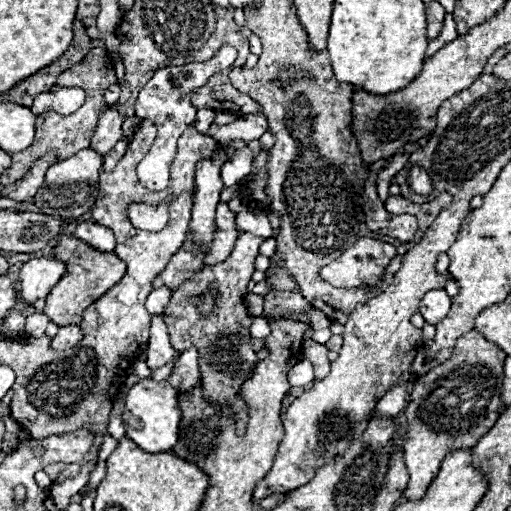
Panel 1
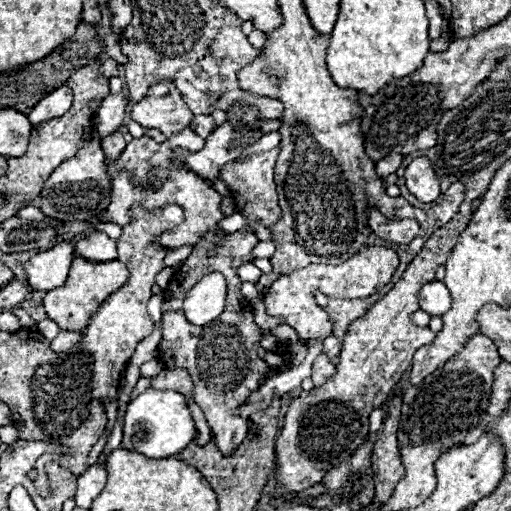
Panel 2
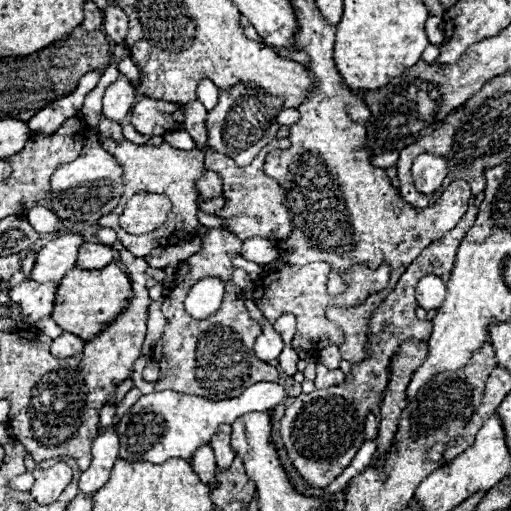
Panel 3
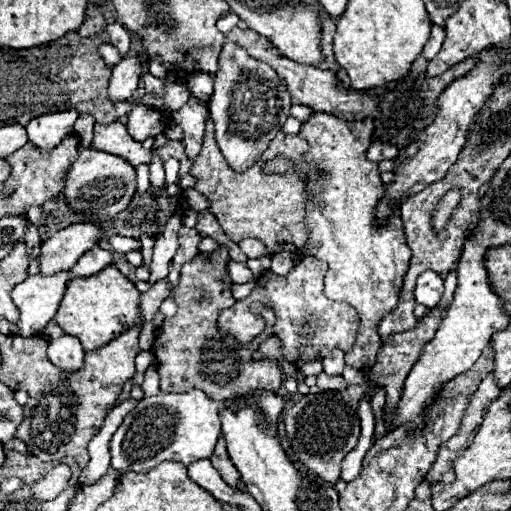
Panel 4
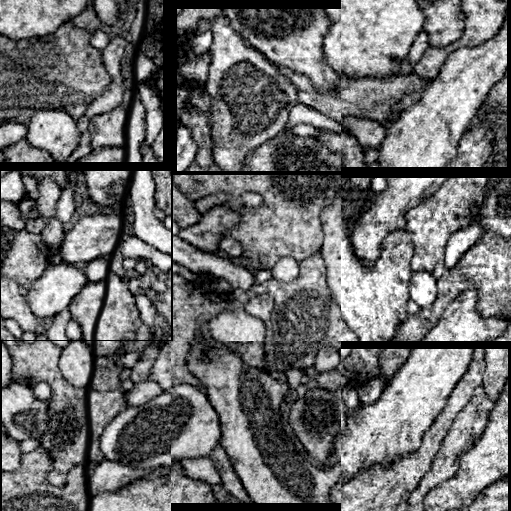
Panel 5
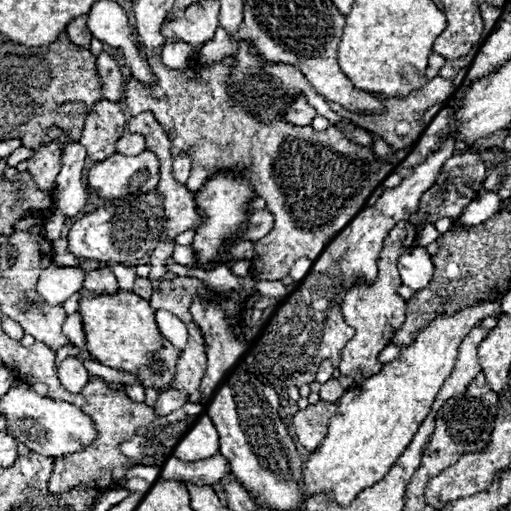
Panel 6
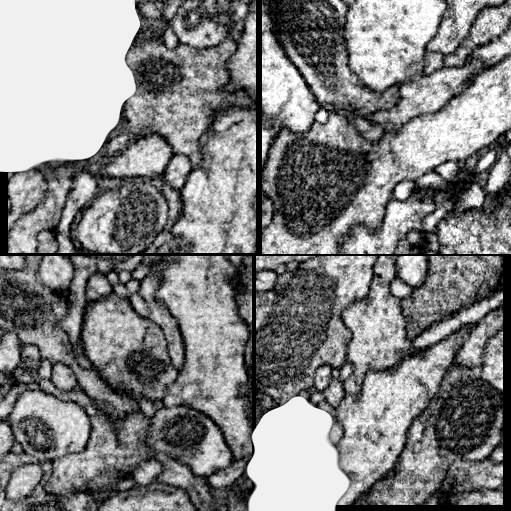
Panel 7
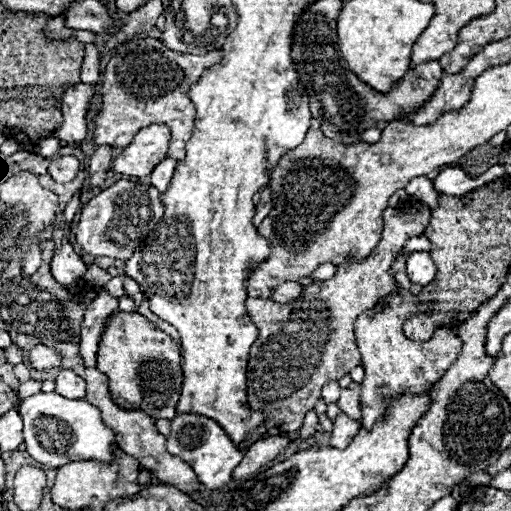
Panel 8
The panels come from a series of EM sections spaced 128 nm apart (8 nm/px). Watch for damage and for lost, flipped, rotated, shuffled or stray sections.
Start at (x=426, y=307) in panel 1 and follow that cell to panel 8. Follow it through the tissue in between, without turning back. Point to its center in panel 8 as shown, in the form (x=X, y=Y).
(x=421, y=269)

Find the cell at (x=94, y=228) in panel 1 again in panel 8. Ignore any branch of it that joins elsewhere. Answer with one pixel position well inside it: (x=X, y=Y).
(x=94, y=323)

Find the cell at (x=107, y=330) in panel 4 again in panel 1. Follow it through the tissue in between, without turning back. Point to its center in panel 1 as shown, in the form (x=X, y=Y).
(x=90, y=274)

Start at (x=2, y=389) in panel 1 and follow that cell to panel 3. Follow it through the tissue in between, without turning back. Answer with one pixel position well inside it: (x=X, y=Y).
(x=0, y=411)

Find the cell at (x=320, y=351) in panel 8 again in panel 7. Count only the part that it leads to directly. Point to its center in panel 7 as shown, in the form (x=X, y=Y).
(x=290, y=332)

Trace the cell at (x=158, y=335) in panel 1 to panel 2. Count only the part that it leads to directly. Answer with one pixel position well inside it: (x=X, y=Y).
(x=155, y=307)

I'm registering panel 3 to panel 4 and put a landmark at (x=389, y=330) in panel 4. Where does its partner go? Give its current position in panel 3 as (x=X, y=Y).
(x=389, y=330)

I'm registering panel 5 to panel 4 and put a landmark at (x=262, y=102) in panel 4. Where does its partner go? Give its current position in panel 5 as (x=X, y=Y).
(x=258, y=108)

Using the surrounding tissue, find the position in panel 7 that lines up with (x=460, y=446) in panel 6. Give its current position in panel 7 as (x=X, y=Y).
(x=457, y=443)

